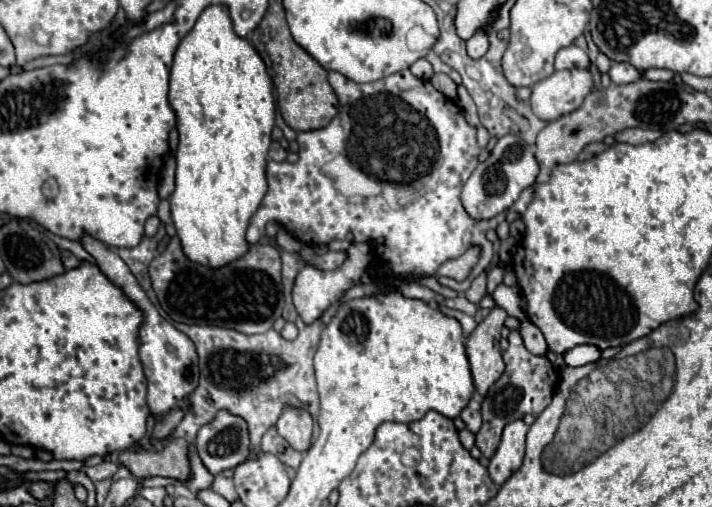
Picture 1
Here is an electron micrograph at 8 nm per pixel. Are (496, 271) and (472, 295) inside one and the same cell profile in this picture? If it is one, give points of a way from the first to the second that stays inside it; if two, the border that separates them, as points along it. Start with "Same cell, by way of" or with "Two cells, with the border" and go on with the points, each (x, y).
Two cells, with the border (487, 271), (488, 279), (486, 288), (488, 294)

